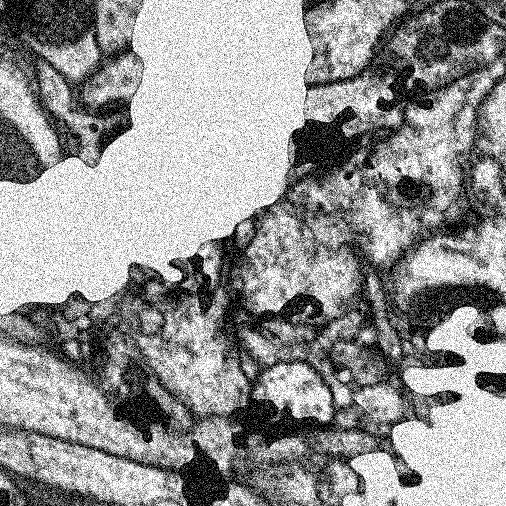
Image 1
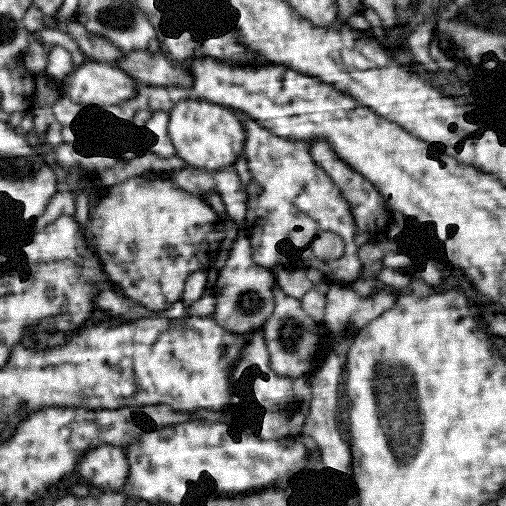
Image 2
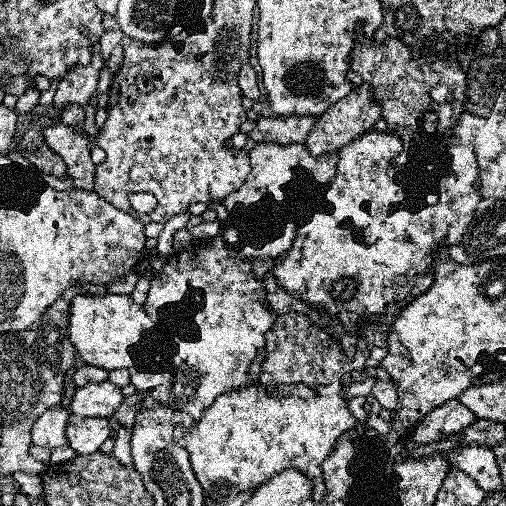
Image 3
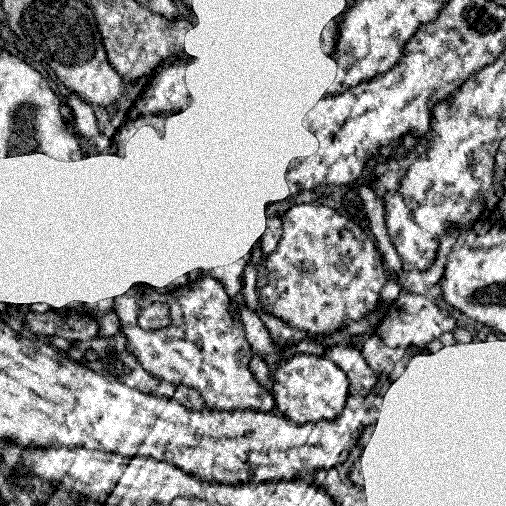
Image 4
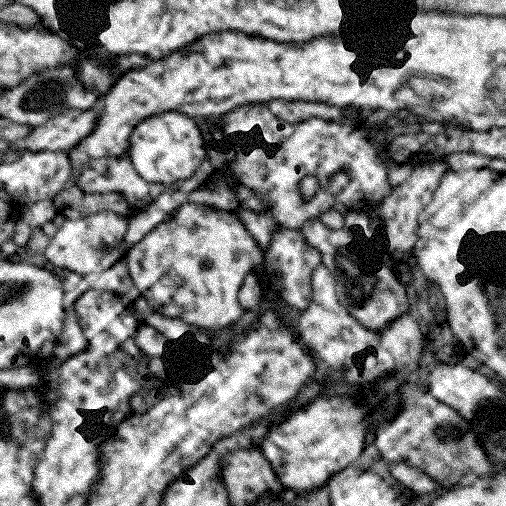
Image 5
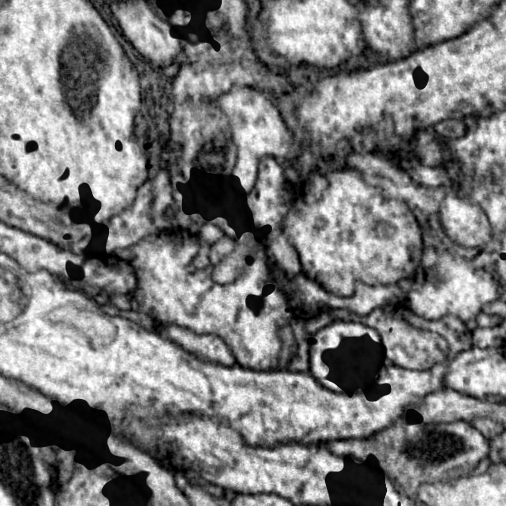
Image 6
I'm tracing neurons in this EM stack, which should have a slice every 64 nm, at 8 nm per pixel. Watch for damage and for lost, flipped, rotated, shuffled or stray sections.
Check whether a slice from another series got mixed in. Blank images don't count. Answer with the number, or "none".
3

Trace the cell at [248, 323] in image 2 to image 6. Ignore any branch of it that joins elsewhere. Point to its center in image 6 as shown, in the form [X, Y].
[271, 198]

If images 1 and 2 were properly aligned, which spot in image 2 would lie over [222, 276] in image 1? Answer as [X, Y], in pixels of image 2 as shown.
[225, 248]

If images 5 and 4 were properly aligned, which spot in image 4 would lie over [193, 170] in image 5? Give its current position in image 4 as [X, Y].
[292, 361]

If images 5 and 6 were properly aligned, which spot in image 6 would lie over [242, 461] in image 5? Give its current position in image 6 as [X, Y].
[380, 36]

